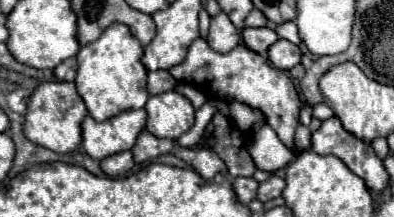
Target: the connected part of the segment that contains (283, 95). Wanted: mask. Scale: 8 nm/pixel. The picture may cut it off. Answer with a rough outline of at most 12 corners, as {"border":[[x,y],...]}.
{"border":[[195,39],[169,73],[207,97],[259,109],[287,147],[301,103],[291,79],[243,45]]}

